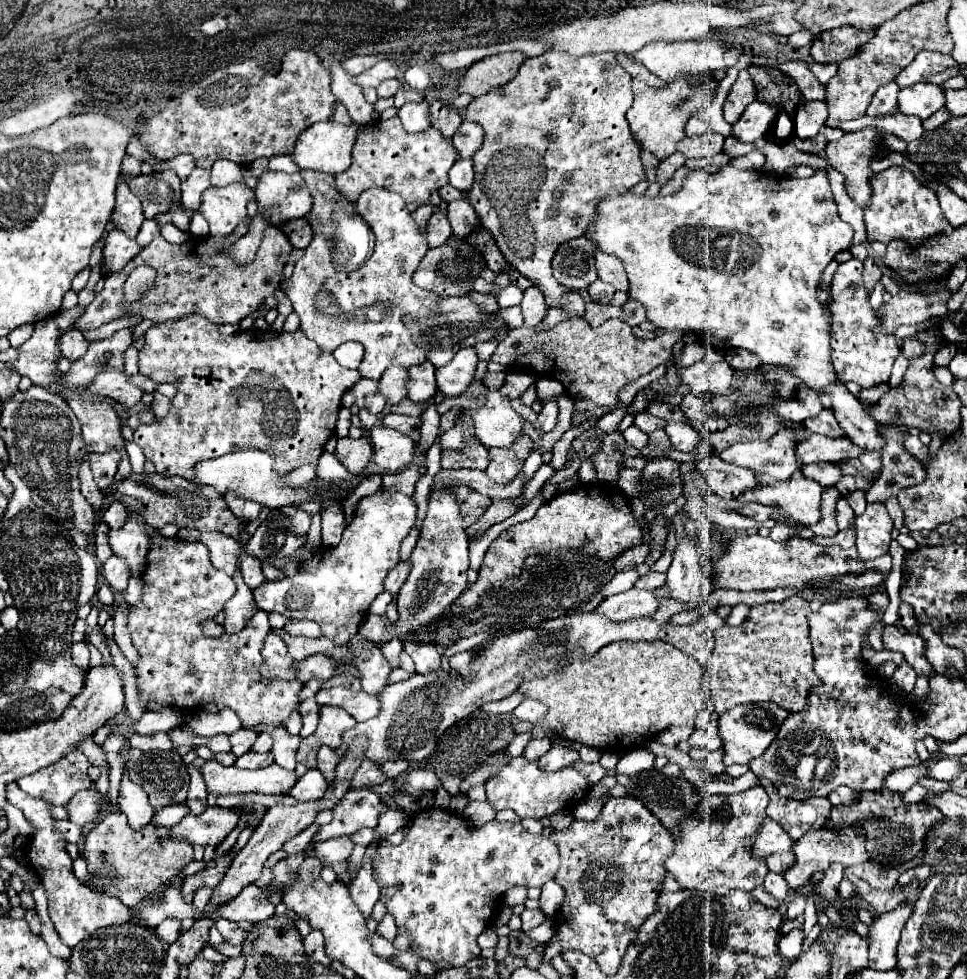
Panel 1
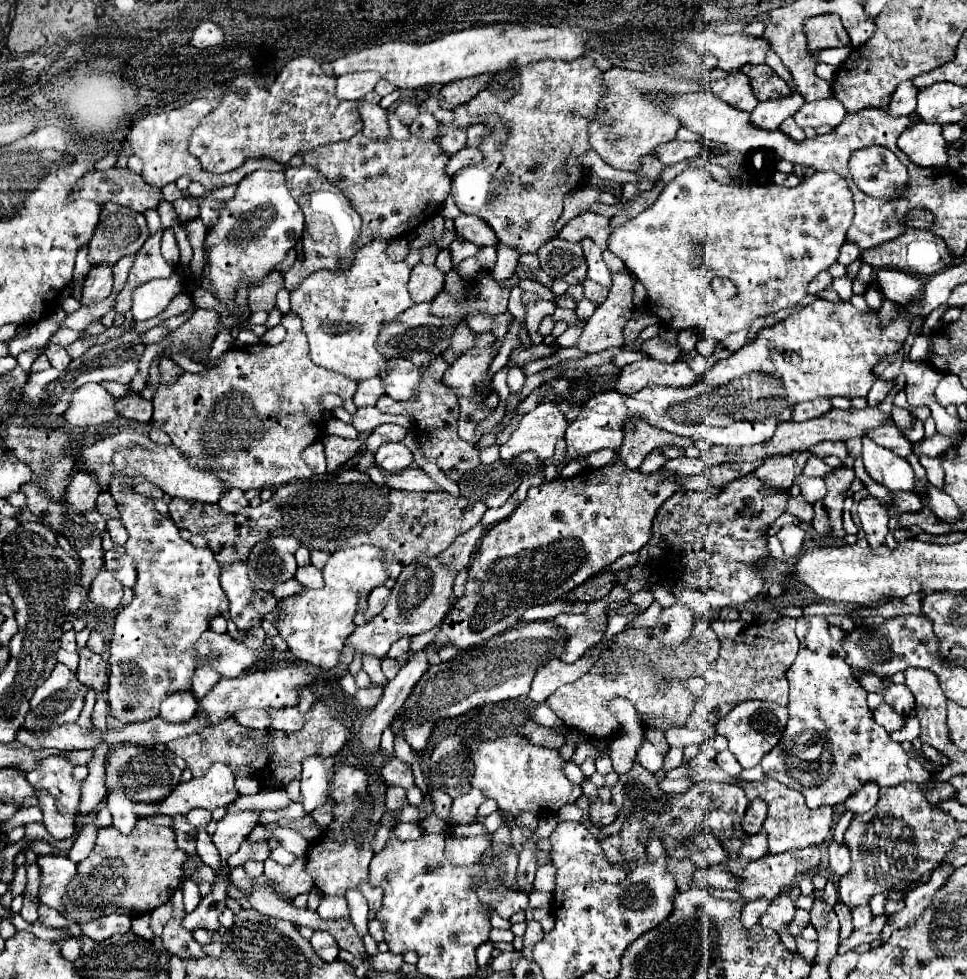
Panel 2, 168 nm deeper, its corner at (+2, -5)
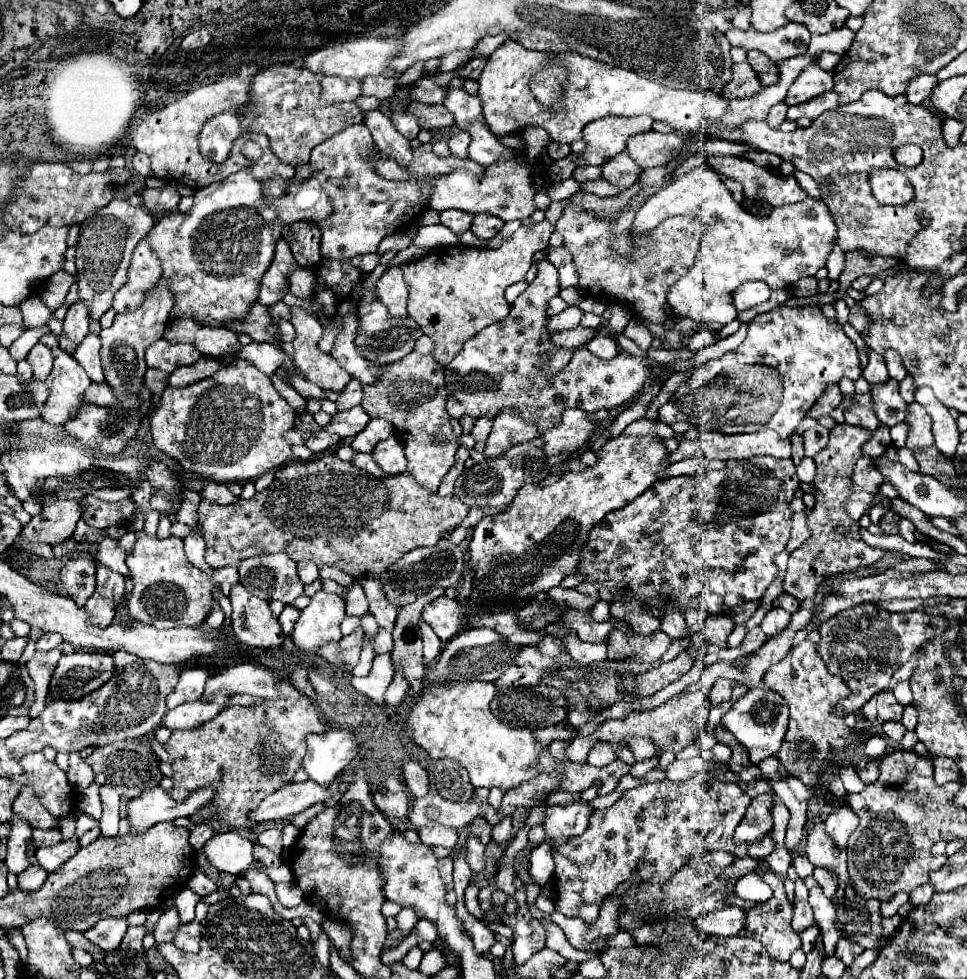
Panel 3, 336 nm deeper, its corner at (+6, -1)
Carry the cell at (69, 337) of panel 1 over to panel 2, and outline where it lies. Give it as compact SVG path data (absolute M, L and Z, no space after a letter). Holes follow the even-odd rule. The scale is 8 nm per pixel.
M49 344L49 346L45 348L45 354L49 356L53 368L67 368L69 362L71 362L71 356L69 356L67 350L65 350L63 346L59 346L59 344Z

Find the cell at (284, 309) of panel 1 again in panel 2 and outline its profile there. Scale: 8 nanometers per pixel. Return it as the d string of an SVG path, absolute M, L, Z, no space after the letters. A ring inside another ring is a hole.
M280 324L276 327L268 329L264 336L261 338L261 342L264 344L275 345L281 342L286 335L285 328Z

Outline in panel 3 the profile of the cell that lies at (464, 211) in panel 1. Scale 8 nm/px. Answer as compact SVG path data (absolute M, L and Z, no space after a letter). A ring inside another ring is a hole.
M477 214L475 220L473 220L473 224L471 224L471 232L473 232L477 238L481 238L481 240L489 240L489 238L493 238L503 226L505 226L505 222L499 220L499 218L495 218L495 216L491 216L491 214Z

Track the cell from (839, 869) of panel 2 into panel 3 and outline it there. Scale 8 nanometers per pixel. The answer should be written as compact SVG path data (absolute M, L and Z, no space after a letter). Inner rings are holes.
M843 806L837 808L833 814L829 814L825 824L827 824L829 838L839 846L839 850L843 850L847 846L849 836L859 826L859 816L855 816L855 812L851 812L849 806Z

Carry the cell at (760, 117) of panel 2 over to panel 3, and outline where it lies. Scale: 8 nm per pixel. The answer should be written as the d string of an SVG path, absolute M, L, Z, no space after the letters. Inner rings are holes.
M807 66L801 72L801 76L793 82L793 86L785 98L785 104L789 104L789 106L801 104L801 102L817 98L829 90L833 90L833 72L823 70L819 66Z

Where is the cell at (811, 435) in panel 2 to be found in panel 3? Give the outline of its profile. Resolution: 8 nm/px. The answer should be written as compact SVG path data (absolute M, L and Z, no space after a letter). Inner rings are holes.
M761 430L755 434L723 434L723 432L701 432L699 448L705 458L731 460L731 458L749 458L749 456L773 456L773 458L791 458L789 438L779 438L777 432Z

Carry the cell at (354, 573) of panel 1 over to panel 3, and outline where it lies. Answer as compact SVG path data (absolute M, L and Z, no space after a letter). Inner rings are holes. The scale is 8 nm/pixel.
M317 592L311 604L301 612L291 634L295 646L305 652L315 652L327 642L341 640L341 622L345 618L345 602L337 594Z

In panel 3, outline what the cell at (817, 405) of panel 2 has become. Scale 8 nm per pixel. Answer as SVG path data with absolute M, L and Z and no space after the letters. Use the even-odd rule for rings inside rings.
M827 386L825 394L811 406L811 412L807 412L807 416L819 418L823 414L831 414L835 408L839 408L841 400L843 400L843 394L841 394L839 386Z

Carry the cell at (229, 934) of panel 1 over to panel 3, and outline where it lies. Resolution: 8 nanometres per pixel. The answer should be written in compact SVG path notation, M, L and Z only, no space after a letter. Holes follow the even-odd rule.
M193 920L193 922L179 926L179 930L173 938L173 944L185 952L197 952L199 940L201 940L201 928L199 928L199 922Z

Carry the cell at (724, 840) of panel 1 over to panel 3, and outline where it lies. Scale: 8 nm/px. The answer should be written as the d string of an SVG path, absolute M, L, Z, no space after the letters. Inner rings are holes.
M771 792L753 798L745 816L735 830L733 837L735 844L747 843L750 845L767 836L773 828L773 818L771 818L773 806L775 806L775 800L773 800Z

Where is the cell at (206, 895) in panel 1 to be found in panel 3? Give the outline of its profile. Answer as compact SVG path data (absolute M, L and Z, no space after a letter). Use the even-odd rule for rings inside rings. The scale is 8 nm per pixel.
M195 870L193 876L191 876L191 880L187 882L187 888L191 888L193 892L197 892L199 896L209 896L211 892L217 890L217 884L211 878L207 878L203 872Z

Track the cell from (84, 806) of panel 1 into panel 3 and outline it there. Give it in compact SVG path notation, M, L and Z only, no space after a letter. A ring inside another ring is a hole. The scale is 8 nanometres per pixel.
M25 788L19 798L13 802L13 814L25 820L31 828L39 830L51 830L57 824L57 818L53 818L37 800L37 796L31 792L31 788Z

